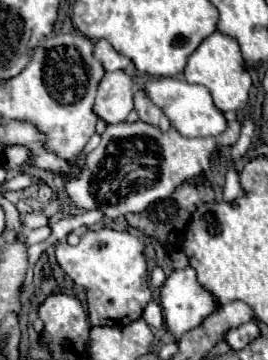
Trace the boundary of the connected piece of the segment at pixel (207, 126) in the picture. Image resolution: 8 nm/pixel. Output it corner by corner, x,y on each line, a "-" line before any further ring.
153,78
147,82
147,94
183,136
219,136
227,128
225,114
213,104
209,90
201,84
189,84
179,78

